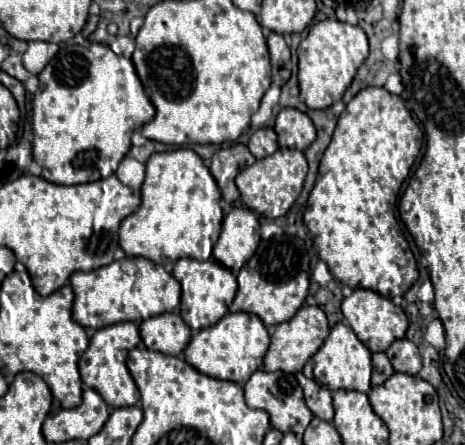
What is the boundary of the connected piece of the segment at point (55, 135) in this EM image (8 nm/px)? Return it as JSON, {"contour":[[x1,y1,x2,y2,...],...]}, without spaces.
{"contour":[[67,41,39,73,39,89,33,97,33,159,43,167,41,177,51,183,77,185,113,175,131,149,133,129,149,123,153,115,153,103,149,103,145,95,131,59,115,55,109,45,103,43,81,47,75,41]]}

